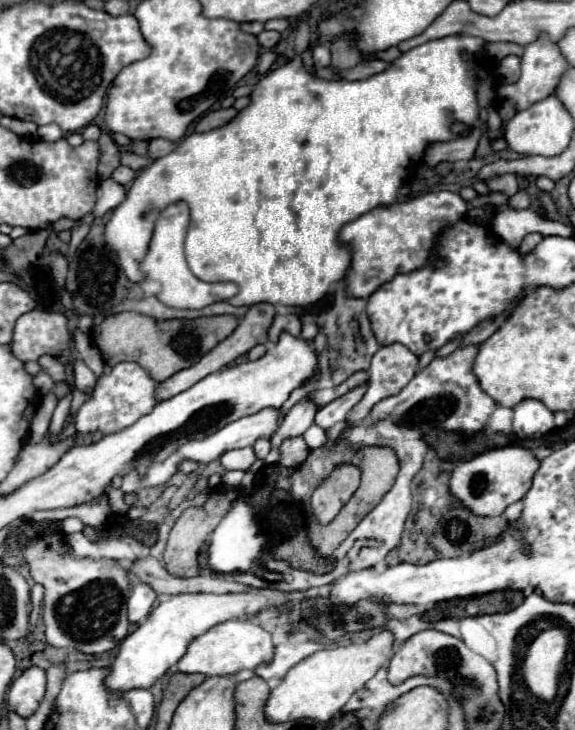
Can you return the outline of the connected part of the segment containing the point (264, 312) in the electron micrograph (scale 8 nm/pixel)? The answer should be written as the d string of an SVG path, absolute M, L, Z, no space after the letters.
M269 303L253 305L253 307L247 311L247 315L239 321L239 327L237 327L227 339L223 339L219 345L215 345L215 347L213 347L207 355L203 355L195 365L183 369L183 371L175 373L173 377L169 377L167 381L163 381L161 387L157 389L157 399L171 399L173 395L177 395L177 393L181 393L181 391L193 387L197 381L201 381L201 379L207 377L209 373L219 371L221 367L227 367L227 365L235 363L235 361L239 361L241 357L247 355L247 351L249 351L251 347L255 347L255 345L259 345L259 343L267 343L267 329L269 329L273 317L275 317L275 307L273 307L273 305L269 305Z

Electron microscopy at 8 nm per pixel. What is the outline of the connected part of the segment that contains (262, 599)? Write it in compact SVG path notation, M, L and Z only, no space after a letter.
M253 589L249 593L225 593L225 595L213 595L213 593L185 593L185 595L171 595L167 601L161 601L151 613L149 617L131 633L127 635L115 653L115 659L109 667L109 673L105 677L105 687L113 693L125 693L131 689L149 689L159 677L163 677L187 651L187 645L201 633L205 633L209 627L229 621L229 619L243 619L249 615L257 615L257 611L261 611L261 607L273 607L273 603L277 603L277 607L281 607L281 603L285 603L285 599L291 597L279 597L273 595L271 589Z

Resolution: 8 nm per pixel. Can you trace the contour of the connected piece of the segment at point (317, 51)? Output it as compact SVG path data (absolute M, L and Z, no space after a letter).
M317 43L313 47L313 63L317 67L327 67L331 65L331 53L329 53L329 47L323 45L323 43Z

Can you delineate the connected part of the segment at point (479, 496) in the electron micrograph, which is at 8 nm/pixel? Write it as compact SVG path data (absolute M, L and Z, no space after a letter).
M517 445L489 449L471 461L459 463L451 473L451 493L459 497L475 515L501 515L511 503L523 499L531 487L531 479L539 469L533 451Z

